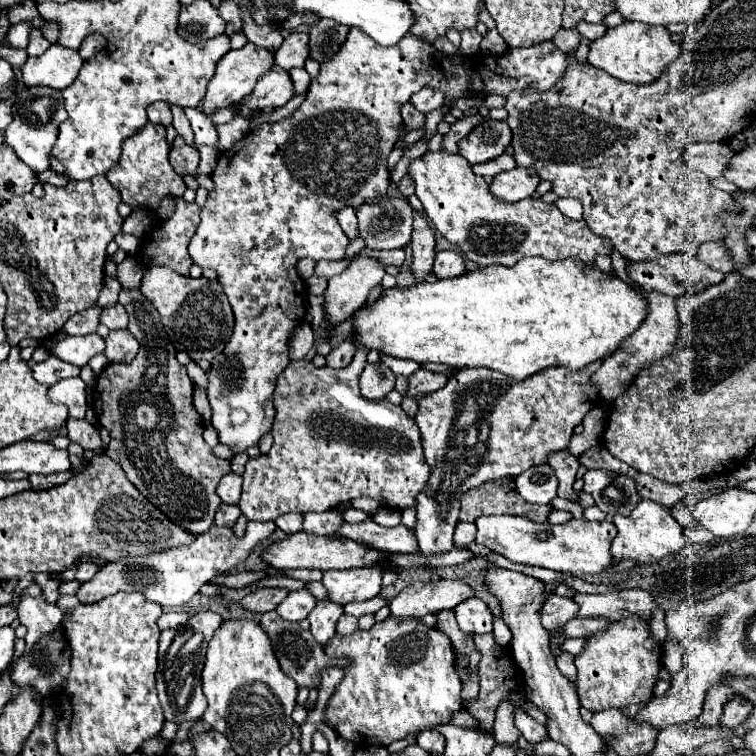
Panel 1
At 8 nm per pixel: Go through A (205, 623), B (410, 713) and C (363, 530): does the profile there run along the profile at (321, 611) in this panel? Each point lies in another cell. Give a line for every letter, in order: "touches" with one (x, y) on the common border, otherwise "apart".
A: apart
B: touches (329, 639)
C: apart

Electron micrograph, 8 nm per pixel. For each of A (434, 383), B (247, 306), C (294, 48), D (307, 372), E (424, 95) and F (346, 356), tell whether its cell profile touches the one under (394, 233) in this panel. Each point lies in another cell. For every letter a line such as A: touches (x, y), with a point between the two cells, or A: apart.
A: apart
B: touches (369, 202)
C: apart
D: apart
E: apart
F: apart

